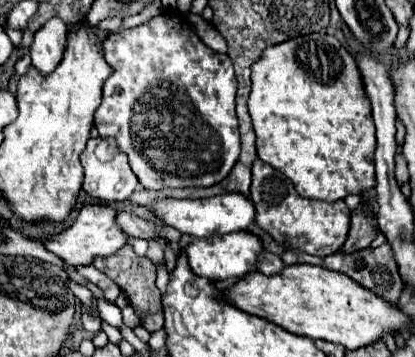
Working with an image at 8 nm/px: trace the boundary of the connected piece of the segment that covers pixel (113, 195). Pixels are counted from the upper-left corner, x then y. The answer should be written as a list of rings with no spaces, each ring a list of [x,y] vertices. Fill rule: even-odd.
[[[89,139],[87,149],[81,153],[81,165],[85,167],[83,191],[95,199],[119,203],[139,189],[139,181],[127,163],[127,155],[115,153],[111,161],[99,161],[95,147],[101,139]]]

